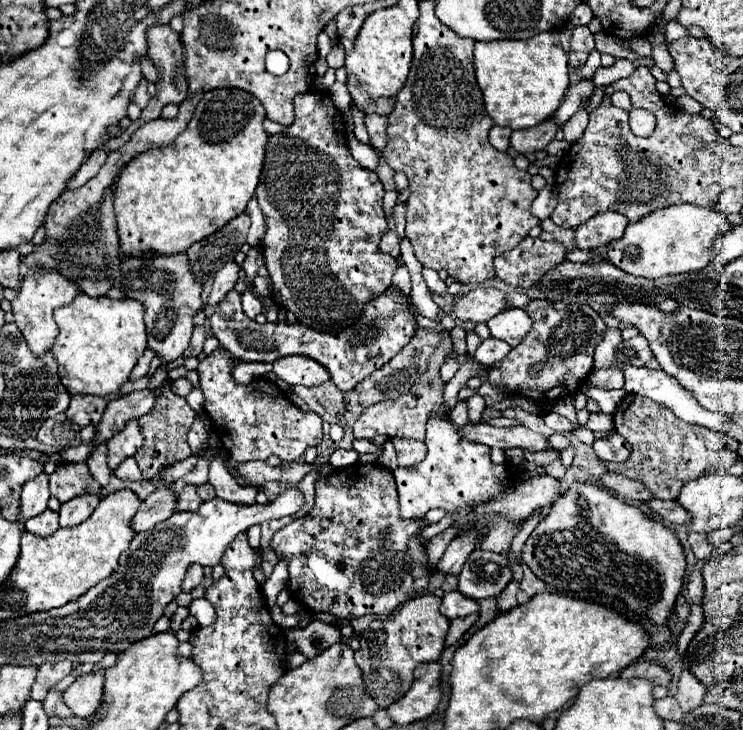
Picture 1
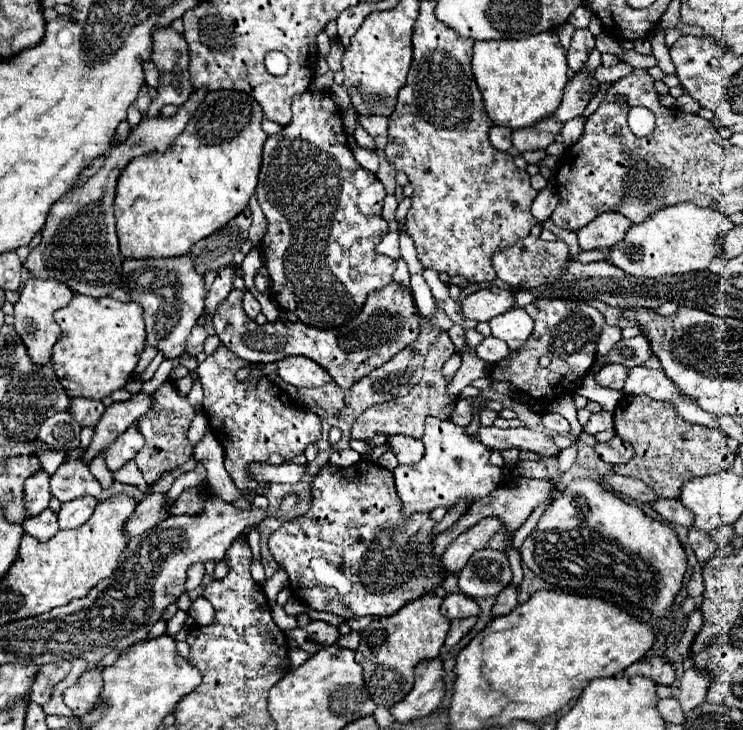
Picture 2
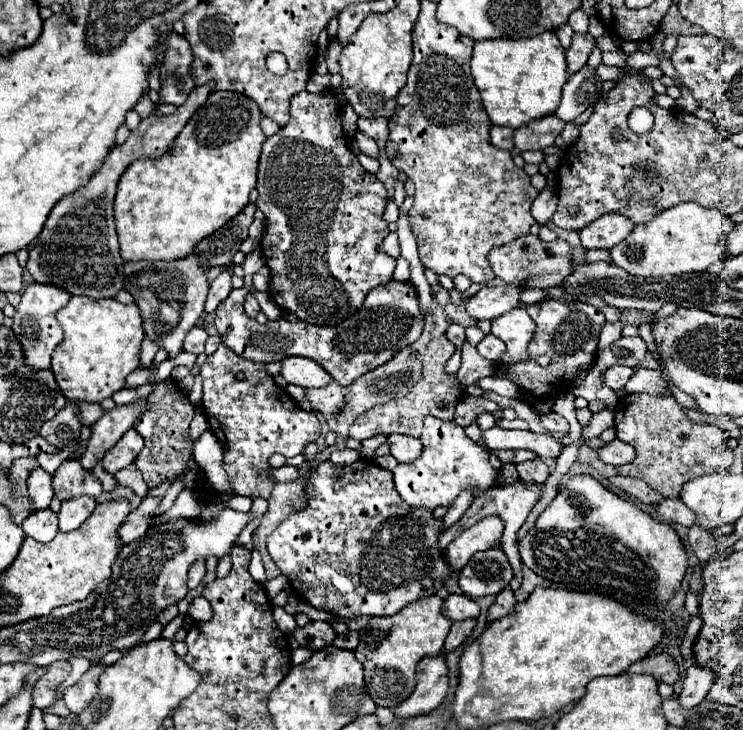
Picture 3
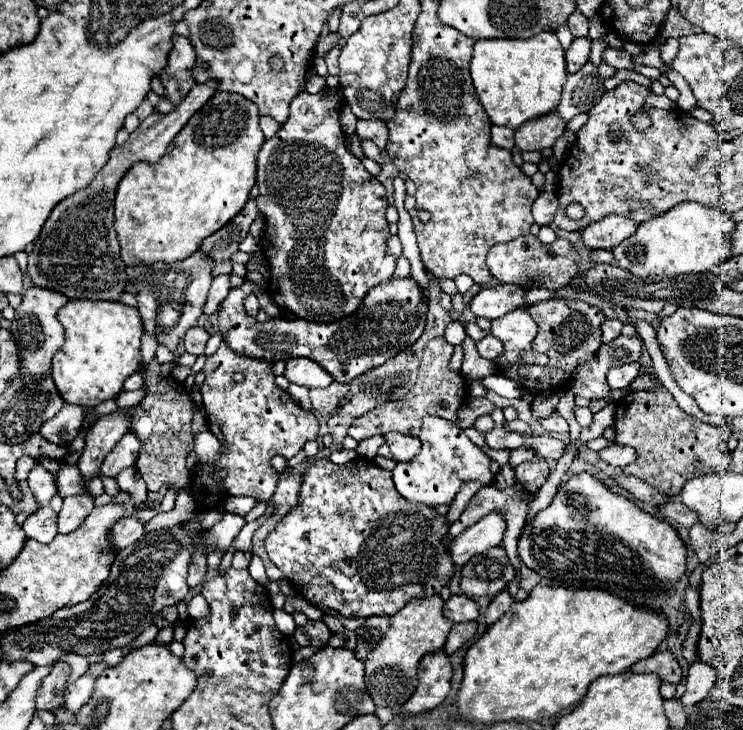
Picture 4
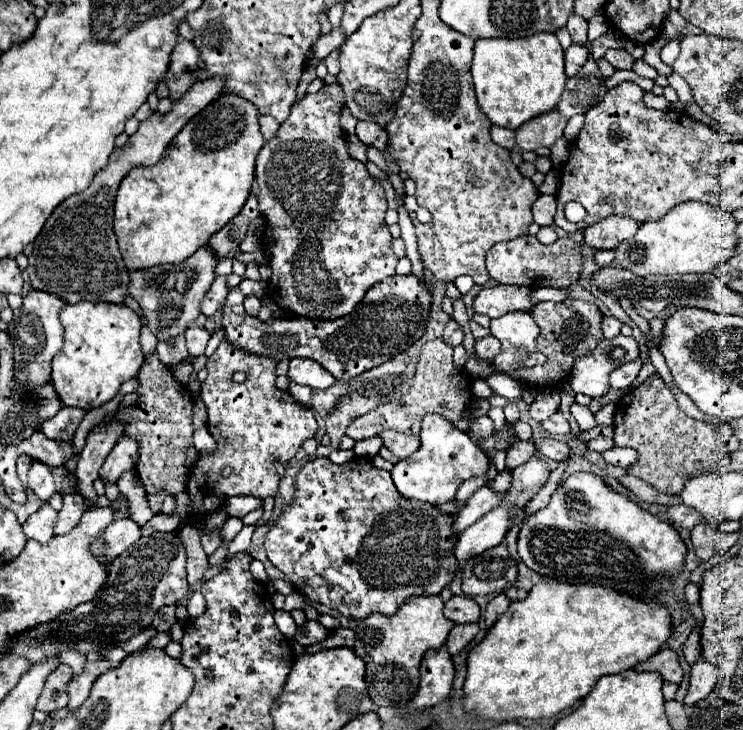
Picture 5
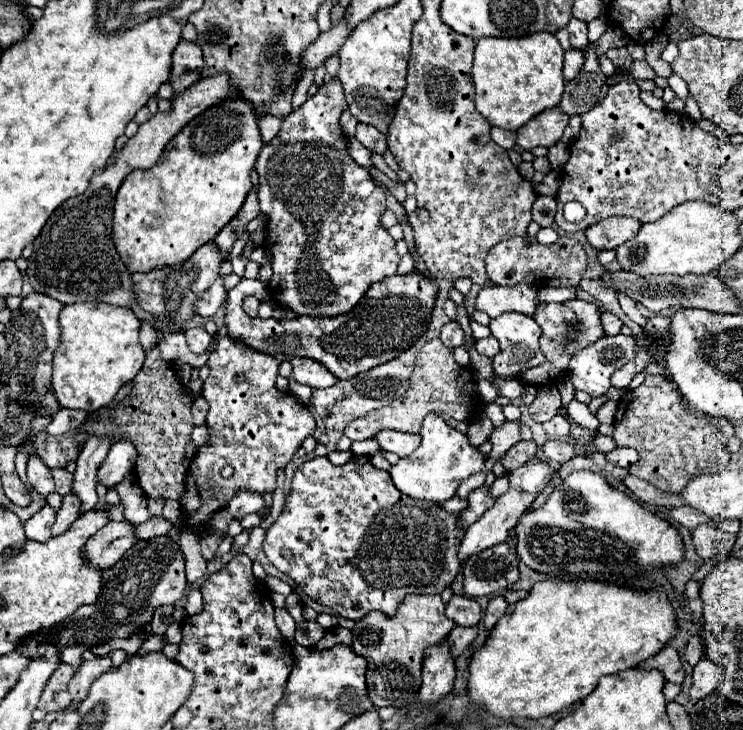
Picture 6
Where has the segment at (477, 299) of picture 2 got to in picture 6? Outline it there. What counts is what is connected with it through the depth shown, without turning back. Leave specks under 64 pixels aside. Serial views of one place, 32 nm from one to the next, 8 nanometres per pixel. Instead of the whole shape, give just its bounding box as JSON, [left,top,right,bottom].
[476,284,538,318]

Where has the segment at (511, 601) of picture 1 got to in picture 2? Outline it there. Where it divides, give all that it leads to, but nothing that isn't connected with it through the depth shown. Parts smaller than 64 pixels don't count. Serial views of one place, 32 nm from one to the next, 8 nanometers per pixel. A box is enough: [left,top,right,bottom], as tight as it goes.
[492,584,518,616]

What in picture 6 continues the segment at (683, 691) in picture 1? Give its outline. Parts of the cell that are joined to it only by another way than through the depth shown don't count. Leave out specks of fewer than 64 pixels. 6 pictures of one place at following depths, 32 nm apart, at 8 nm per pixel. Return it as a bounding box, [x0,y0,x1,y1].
[690,658,722,702]

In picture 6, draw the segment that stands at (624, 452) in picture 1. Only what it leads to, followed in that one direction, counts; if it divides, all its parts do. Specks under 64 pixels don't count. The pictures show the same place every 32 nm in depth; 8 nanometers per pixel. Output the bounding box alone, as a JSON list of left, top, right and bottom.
[606,448,638,468]

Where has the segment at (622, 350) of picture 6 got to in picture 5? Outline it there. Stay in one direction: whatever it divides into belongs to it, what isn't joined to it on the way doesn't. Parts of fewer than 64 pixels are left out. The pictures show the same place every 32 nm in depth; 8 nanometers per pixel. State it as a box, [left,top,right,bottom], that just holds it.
[570,336,640,398]

